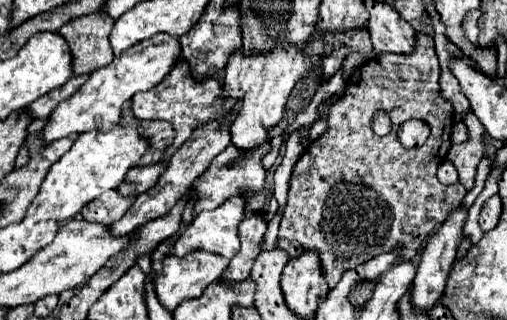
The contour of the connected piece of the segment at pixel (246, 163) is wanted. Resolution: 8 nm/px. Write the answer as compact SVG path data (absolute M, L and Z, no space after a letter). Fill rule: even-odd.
M270 141L254 147L254 149L240 149L236 145L230 145L226 147L208 167L206 173L202 173L194 185L196 185L196 191L200 193L200 205L196 205L196 215L200 211L208 211L208 209L216 209L218 205L222 205L226 199L234 197L234 195L242 195L246 191L250 193L258 193L264 189L266 185L266 169L262 165L262 159L264 155L272 149Z

